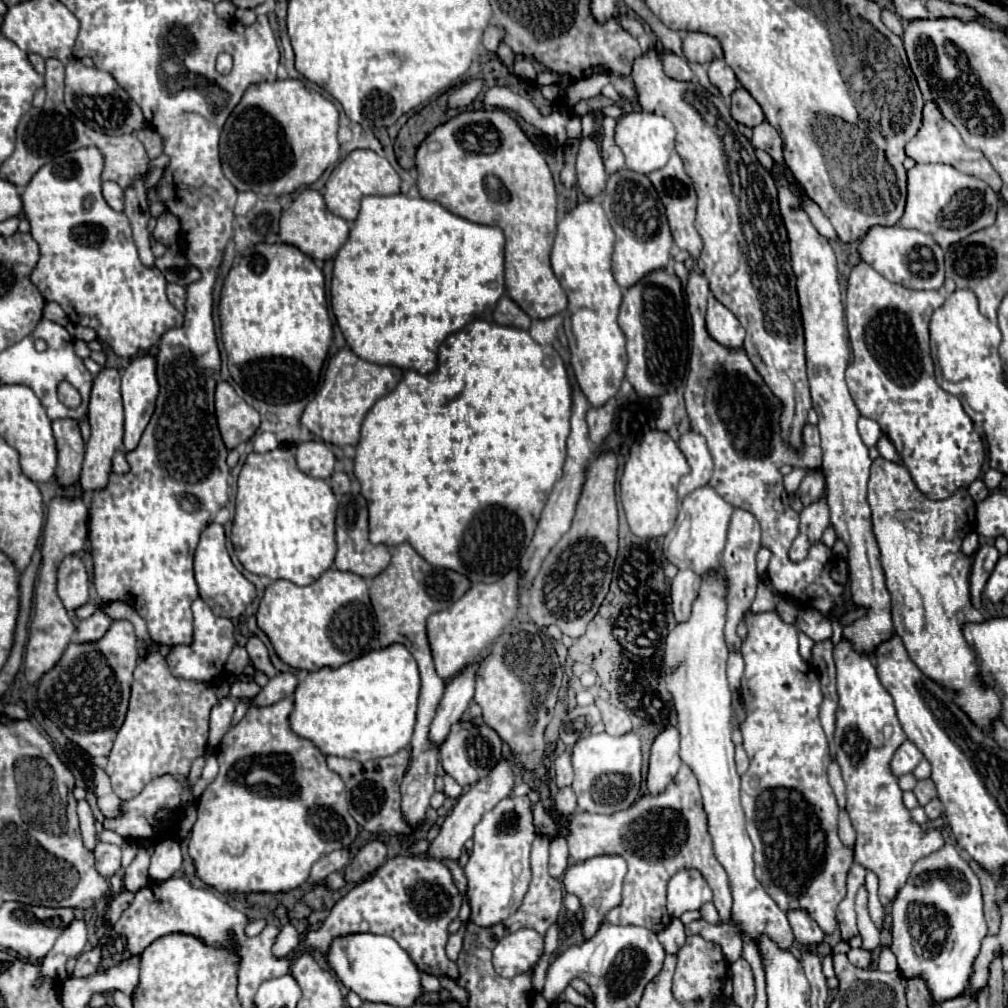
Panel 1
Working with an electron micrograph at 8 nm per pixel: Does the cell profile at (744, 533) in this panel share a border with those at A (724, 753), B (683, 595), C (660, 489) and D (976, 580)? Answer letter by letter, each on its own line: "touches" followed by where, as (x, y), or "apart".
A: touches (726, 608)
B: apart
C: apart
D: apart

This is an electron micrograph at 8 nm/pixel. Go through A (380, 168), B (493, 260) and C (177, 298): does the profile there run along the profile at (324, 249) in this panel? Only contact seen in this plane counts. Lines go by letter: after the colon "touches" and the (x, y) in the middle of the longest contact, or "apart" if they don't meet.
A: touches (329, 208)
B: touches (345, 241)
C: apart

